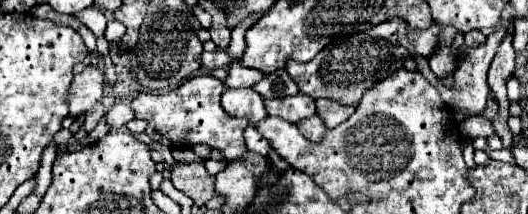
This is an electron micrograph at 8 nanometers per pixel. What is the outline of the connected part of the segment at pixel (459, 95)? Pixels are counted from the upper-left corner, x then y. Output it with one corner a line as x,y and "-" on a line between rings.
502,26
502,28
498,28
496,32
488,34
488,38
486,38
486,42
484,42
482,46
478,46
478,48
466,48
466,52
464,52
464,56
462,56
462,60
460,60
460,64
458,64
458,68
456,68
456,72
454,72
454,82
456,82
456,88
454,88
454,90
444,88
444,86
438,82
438,78
432,74
432,70
430,70
428,66
418,66
418,70
430,80
430,84
434,84
434,86
440,90
442,100
444,100
452,110
462,110
462,112
466,112
468,116
476,116
476,114
480,114
480,112
484,110
484,106
486,106
486,98
488,98
488,92
490,92
490,88
488,88
488,84
486,84
486,72
488,72
490,62
492,62
494,54
498,52
498,46
500,46
500,42
504,40
504,36
506,36
506,28

